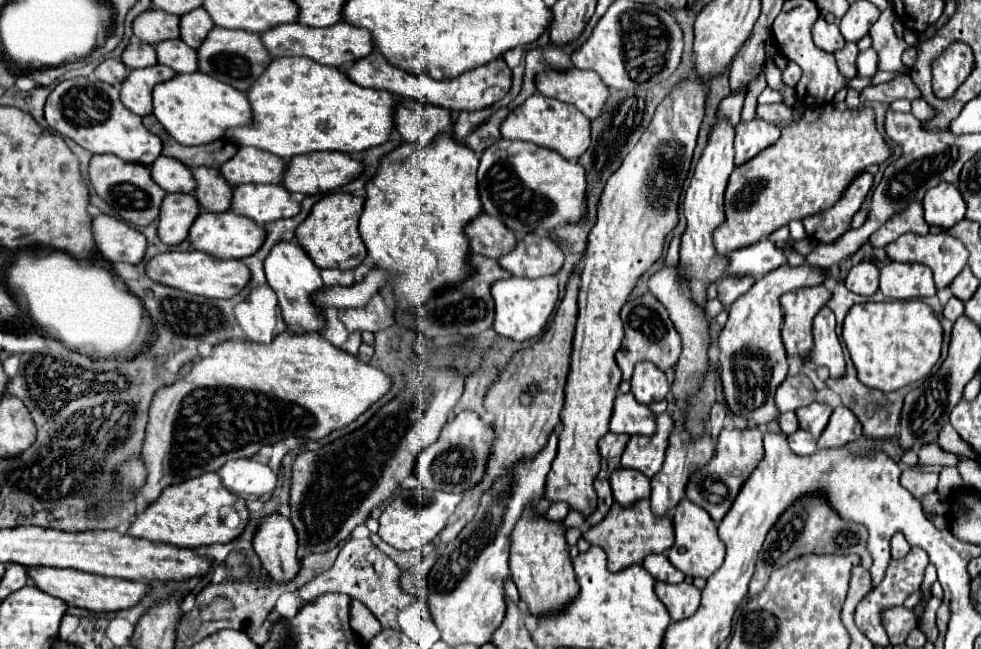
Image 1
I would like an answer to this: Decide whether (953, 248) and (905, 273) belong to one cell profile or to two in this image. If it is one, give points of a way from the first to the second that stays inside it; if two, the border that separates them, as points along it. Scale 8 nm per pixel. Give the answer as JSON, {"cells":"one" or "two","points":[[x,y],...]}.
{"cells":"two","points":[[892,261],[925,264],[932,270],[937,290]]}

